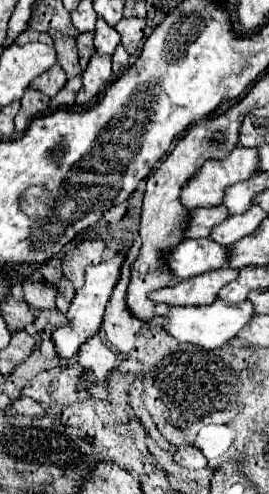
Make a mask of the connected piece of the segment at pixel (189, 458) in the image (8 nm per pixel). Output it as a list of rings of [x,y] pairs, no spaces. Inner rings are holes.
[[[188,446],[188,448],[184,448],[184,450],[176,450],[174,460],[176,460],[180,466],[188,468],[188,470],[206,468],[206,458],[204,458],[204,454],[202,454],[196,446]]]

